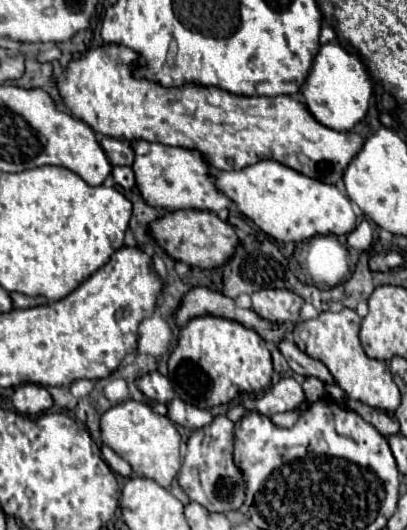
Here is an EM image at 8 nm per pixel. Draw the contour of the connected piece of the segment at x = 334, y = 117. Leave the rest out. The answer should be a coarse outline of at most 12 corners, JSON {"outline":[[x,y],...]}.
{"outline":[[321,45],[301,87],[309,113],[349,131],[369,107],[359,57]]}

